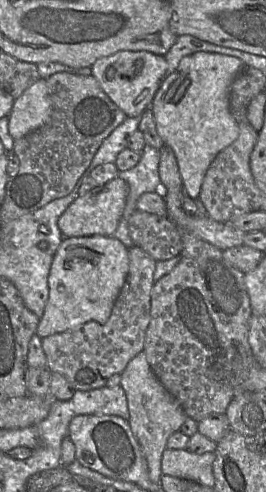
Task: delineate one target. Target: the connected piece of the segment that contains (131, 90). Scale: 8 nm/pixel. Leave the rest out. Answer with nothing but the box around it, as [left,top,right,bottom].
[91,51,168,117]

